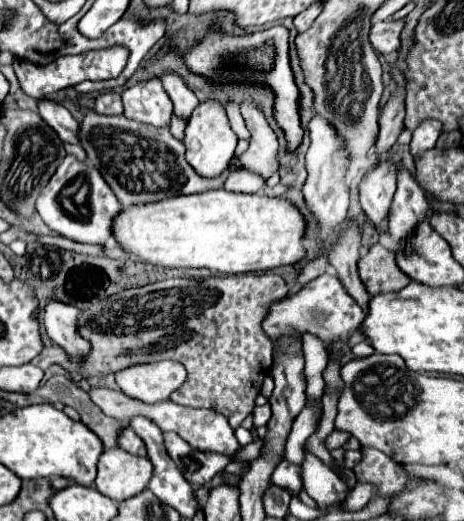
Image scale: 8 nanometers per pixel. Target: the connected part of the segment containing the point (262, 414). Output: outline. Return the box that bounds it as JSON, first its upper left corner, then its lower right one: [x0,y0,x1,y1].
[254,403,272,427]

